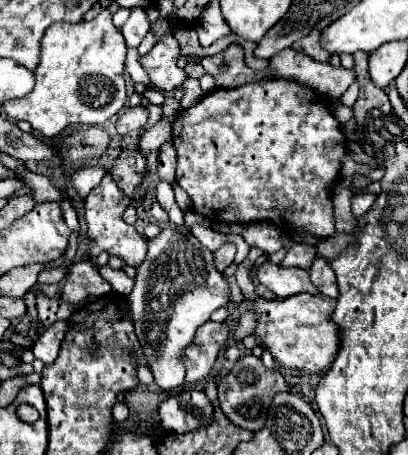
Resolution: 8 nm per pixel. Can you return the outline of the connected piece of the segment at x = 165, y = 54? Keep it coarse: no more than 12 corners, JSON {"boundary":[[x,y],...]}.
{"boundary":[[166,34],[140,60],[160,92],[188,78],[178,68],[178,42]]}

